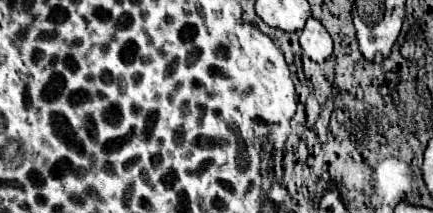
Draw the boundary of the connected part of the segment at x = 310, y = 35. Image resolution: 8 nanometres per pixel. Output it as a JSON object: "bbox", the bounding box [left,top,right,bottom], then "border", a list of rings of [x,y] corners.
{"bbox":[299,17,333,63],"border":[[[315,17],[307,19],[307,25],[303,27],[303,31],[299,35],[299,41],[301,41],[303,53],[317,63],[323,63],[333,53],[331,35],[323,27],[323,23]]]}

